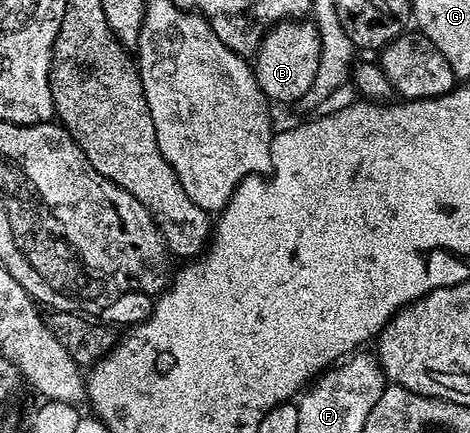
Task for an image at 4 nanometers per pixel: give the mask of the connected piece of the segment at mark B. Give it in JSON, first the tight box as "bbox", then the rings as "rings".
{"bbox":[253,18,322,104],"rings":[[[305,18],[288,19],[270,28],[253,56],[254,76],[271,104],[297,104],[298,99],[312,89],[312,81],[316,81],[322,38],[318,35],[317,26],[313,22],[306,22],[310,21]]]}

